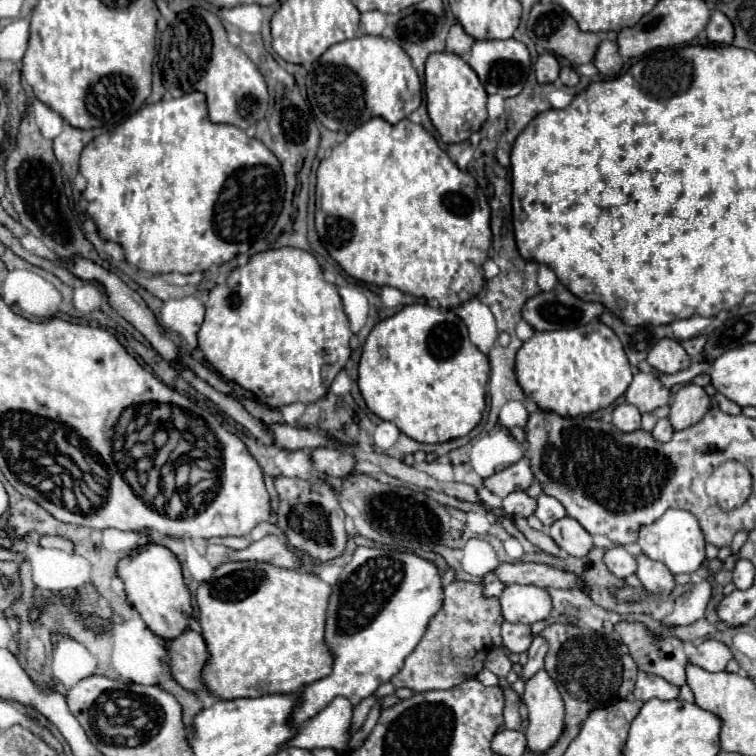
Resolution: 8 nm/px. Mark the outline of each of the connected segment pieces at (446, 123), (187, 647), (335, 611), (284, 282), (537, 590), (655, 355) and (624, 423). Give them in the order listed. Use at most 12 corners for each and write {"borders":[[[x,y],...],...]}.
{"borders":[[[454,53],[426,60],[428,115],[444,143],[486,121],[486,89]],[[192,629],[166,641],[170,673],[192,693],[208,661],[204,637]],[[358,547],[328,605],[332,673],[292,723],[390,681],[440,611],[436,563]],[[296,247],[206,301],[198,349],[278,409],[350,359],[338,287]],[[508,585],[502,615],[532,625],[548,619],[552,597],[536,585]],[[660,339],[648,363],[660,373],[690,367],[690,357],[676,339]],[[622,403],[612,413],[612,423],[624,431],[640,429],[642,415],[634,405]]]}

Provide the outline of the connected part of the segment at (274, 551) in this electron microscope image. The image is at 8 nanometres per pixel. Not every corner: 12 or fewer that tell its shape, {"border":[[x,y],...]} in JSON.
{"border":[[276,535],[234,551],[232,561],[266,561],[298,569],[296,551]]}

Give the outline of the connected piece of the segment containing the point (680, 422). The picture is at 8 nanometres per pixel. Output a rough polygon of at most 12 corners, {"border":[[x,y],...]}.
{"border":[[688,383],[674,395],[668,419],[680,431],[698,423],[712,399]]}

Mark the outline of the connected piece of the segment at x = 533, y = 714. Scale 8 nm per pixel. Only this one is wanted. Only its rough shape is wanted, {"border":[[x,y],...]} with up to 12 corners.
{"border":[[546,669],[526,681],[528,749],[544,753],[564,727],[564,701]]}

